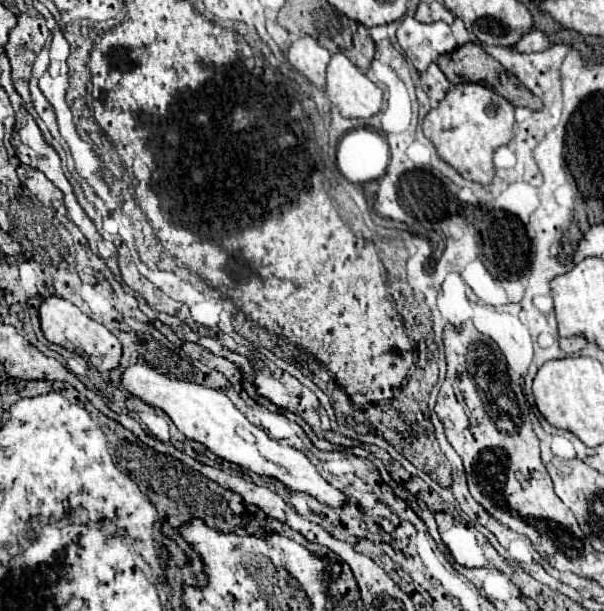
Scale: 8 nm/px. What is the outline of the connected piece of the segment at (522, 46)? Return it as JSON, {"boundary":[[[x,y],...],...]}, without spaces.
{"boundary":[[[531,31],[531,33],[523,35],[523,37],[513,45],[513,49],[519,51],[519,53],[545,51],[545,49],[549,49],[549,41],[547,41],[547,37],[545,37],[541,31]]]}

